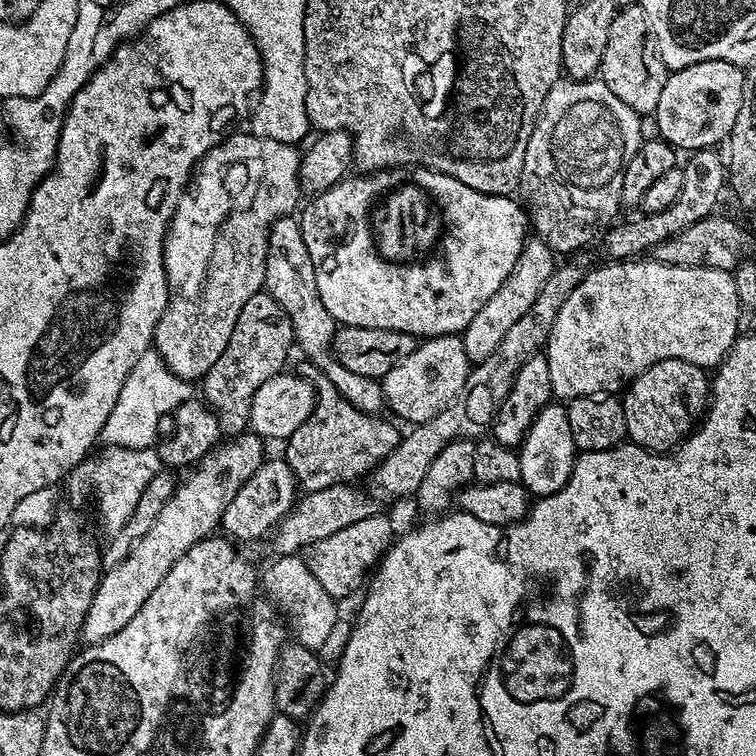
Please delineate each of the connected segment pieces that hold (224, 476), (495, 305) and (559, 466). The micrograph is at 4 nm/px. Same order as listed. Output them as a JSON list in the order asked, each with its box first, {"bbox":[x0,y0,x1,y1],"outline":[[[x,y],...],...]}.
[{"bbox":[82,430,265,645],"outline":[[[251,430],[233,435],[205,453],[188,473],[193,472],[177,483],[170,502],[162,506],[150,530],[138,538],[122,562],[101,575],[100,585],[96,588],[84,618],[82,640],[85,645],[97,644],[118,634],[118,630],[122,630],[122,626],[126,626],[126,622],[130,622],[130,618],[142,610],[142,602],[154,594],[158,582],[170,574],[170,566],[174,566],[174,562],[178,562],[178,558],[182,558],[190,546],[205,536],[213,535],[221,527],[230,498],[234,498],[234,494],[264,463],[264,446],[265,441]]]},{"bbox":[460,238,556,363],"outline":[[[530,238],[525,241],[522,254],[519,255],[518,262],[507,276],[506,282],[490,296],[482,309],[474,314],[469,326],[461,333],[460,337],[471,363],[480,363],[490,354],[499,351],[502,338],[506,336],[510,327],[514,326],[514,323],[518,322],[533,306],[539,291],[546,284],[546,279],[553,273],[555,265],[556,254],[547,243],[539,238]]]},{"bbox":[518,402,578,498],"outline":[[[560,402],[547,404],[538,414],[538,418],[534,418],[526,438],[520,443],[518,449],[519,482],[533,497],[539,498],[554,494],[558,490],[562,490],[562,486],[566,486],[566,482],[570,482],[570,474],[576,465],[577,455],[578,449],[570,430],[567,407]]]}]

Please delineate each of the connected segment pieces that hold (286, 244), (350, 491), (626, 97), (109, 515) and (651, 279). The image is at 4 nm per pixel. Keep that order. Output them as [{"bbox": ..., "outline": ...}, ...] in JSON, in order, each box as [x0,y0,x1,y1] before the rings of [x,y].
[{"bbox":[264,215,385,415],"outline":[[[293,215],[283,216],[272,224],[268,235],[264,288],[268,295],[274,298],[276,304],[286,310],[287,316],[291,318],[295,345],[320,368],[318,370],[321,375],[327,377],[328,381],[338,389],[340,396],[350,401],[360,412],[377,415],[385,405],[381,383],[347,370],[332,354],[333,334],[338,325],[323,305],[321,295],[318,294],[314,262],[311,261],[306,242],[302,239],[300,221]]]},{"bbox":[272,482,382,555],"outline":[[[345,482],[301,495],[274,530],[272,539],[274,538],[278,552],[283,555],[293,555],[314,541],[335,534],[345,526],[381,513],[382,507],[379,502],[358,487],[360,486]]]},{"bbox":[598,2,669,114],"outline":[[[632,2],[629,8],[621,7],[617,11],[610,26],[610,38],[606,41],[606,54],[602,54],[598,76],[613,97],[616,95],[626,107],[640,112],[636,114],[655,113],[669,71],[660,57],[650,18],[646,18],[646,10],[642,10],[640,3]]]},{"bbox":[64,444,164,530],"outline":[[[111,444],[103,445],[99,450],[68,472],[64,479],[64,487],[66,486],[71,504],[78,508],[84,502],[84,493],[94,486],[98,512],[108,529],[115,530],[128,520],[143,491],[146,490],[147,483],[164,465],[155,447],[131,449]]]},{"bbox":[546,258,738,401],"outline":[[[651,258],[604,262],[601,268],[595,268],[585,275],[570,298],[562,302],[562,310],[558,310],[552,336],[546,345],[550,386],[557,401],[619,393],[635,376],[670,358],[712,370],[732,351],[738,335],[738,290],[734,290],[732,272],[666,266]]]}]

